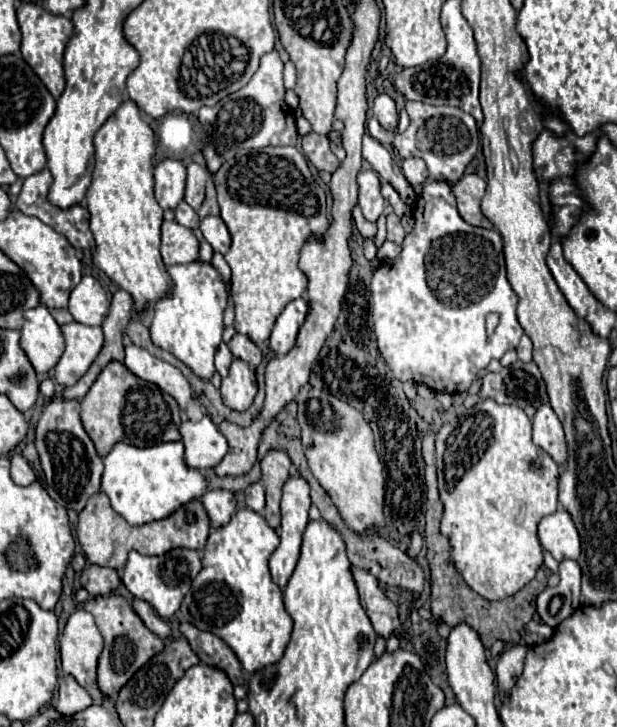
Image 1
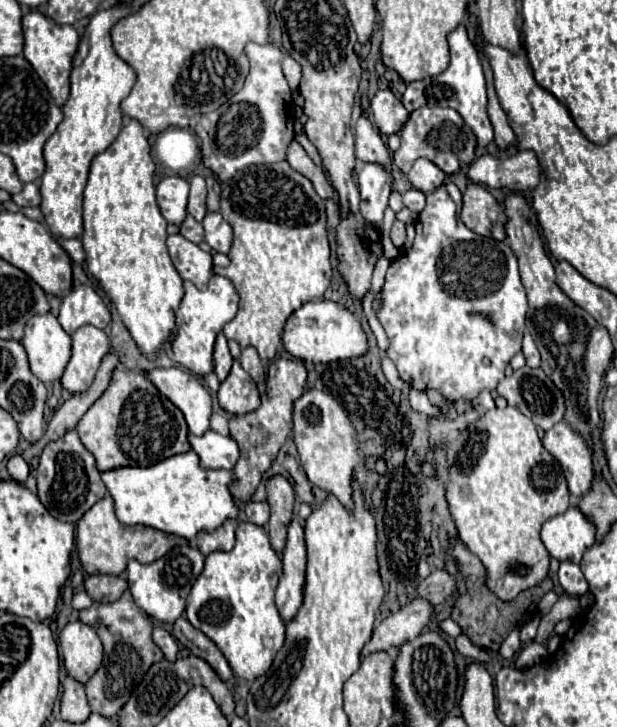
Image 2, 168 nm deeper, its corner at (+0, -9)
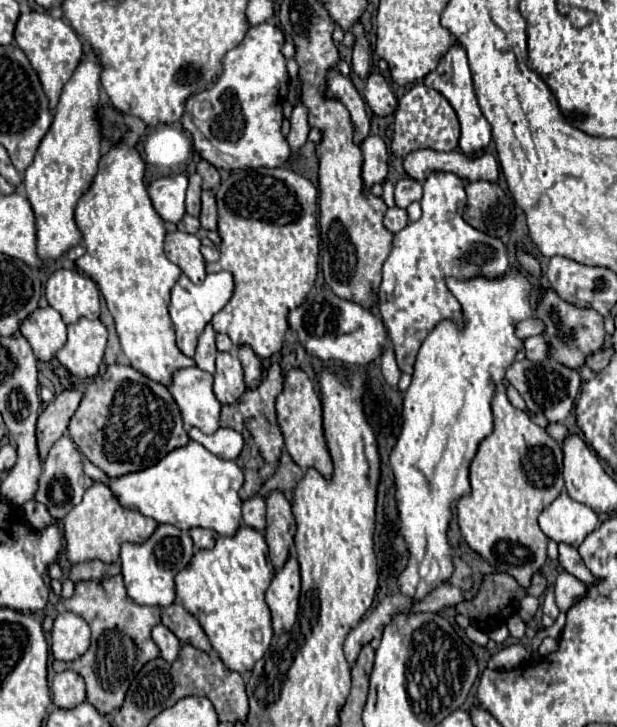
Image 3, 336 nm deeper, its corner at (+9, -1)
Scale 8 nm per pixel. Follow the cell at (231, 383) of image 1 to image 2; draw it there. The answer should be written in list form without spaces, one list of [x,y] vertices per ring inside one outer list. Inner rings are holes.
[[[238,361],[232,363],[230,375],[218,389],[218,403],[230,415],[246,415],[260,407],[260,395],[252,377]]]

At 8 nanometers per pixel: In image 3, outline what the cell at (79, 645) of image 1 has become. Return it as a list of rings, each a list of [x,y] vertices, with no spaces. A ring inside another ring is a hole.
[[[59,613],[51,631],[51,651],[59,661],[79,659],[91,643],[89,625],[75,613]]]

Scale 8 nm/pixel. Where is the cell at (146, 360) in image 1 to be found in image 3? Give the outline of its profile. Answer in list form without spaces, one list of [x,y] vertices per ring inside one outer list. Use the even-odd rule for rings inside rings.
[[[199,367],[179,369],[171,375],[169,393],[179,405],[185,429],[197,427],[203,433],[213,433],[219,427],[221,405],[213,395],[213,377]]]

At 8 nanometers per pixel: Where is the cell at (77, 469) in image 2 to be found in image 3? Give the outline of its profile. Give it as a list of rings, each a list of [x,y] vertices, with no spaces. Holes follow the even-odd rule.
[[[63,435],[49,451],[47,459],[43,461],[43,473],[39,477],[39,489],[33,497],[33,501],[43,503],[47,507],[47,511],[51,513],[53,519],[63,521],[63,517],[81,503],[87,487],[91,485],[91,479],[83,473],[83,455],[81,451],[75,447],[75,443]]]

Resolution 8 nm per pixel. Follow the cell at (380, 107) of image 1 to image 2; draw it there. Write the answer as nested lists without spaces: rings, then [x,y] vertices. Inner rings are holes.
[[[390,89],[378,91],[372,101],[370,101],[370,109],[372,109],[372,119],[374,125],[380,129],[380,133],[384,135],[392,135],[398,133],[406,119],[408,119],[408,111],[406,107],[394,97],[394,93]]]

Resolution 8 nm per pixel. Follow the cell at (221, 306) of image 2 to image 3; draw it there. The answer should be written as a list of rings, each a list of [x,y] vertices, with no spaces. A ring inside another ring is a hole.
[[[219,271],[219,273],[209,273],[201,285],[195,285],[189,281],[187,275],[181,275],[175,287],[171,289],[171,303],[169,303],[169,315],[173,319],[175,331],[177,331],[177,347],[187,355],[193,357],[197,349],[197,337],[205,329],[205,325],[211,321],[211,317],[221,311],[227,301],[233,295],[233,275],[229,271]]]

